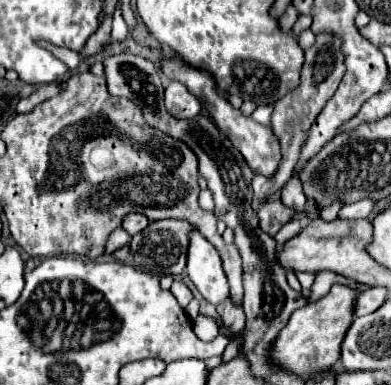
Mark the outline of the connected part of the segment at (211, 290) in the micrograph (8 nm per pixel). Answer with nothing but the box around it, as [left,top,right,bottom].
[187,230,229,304]

